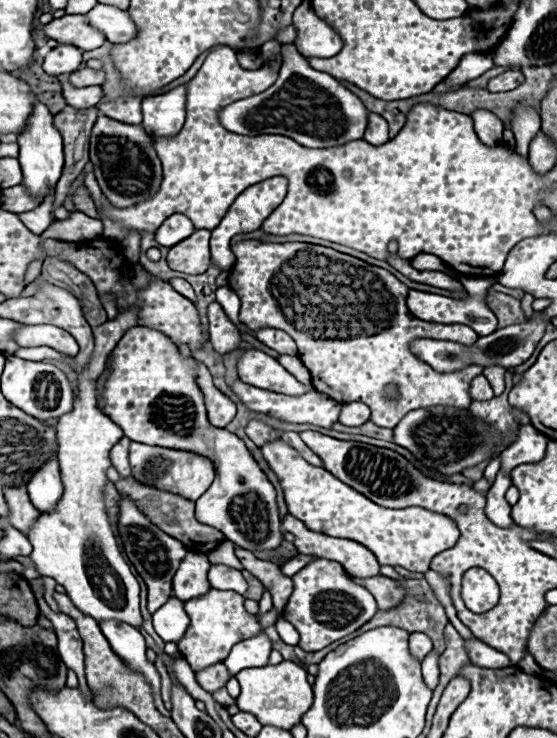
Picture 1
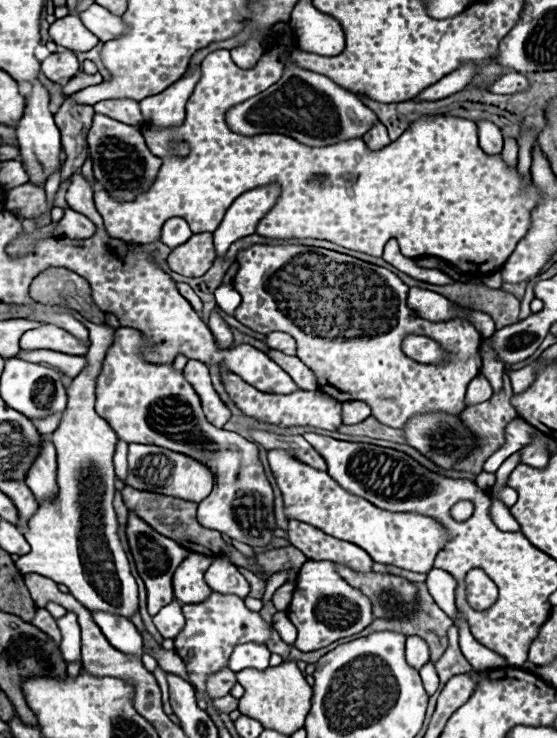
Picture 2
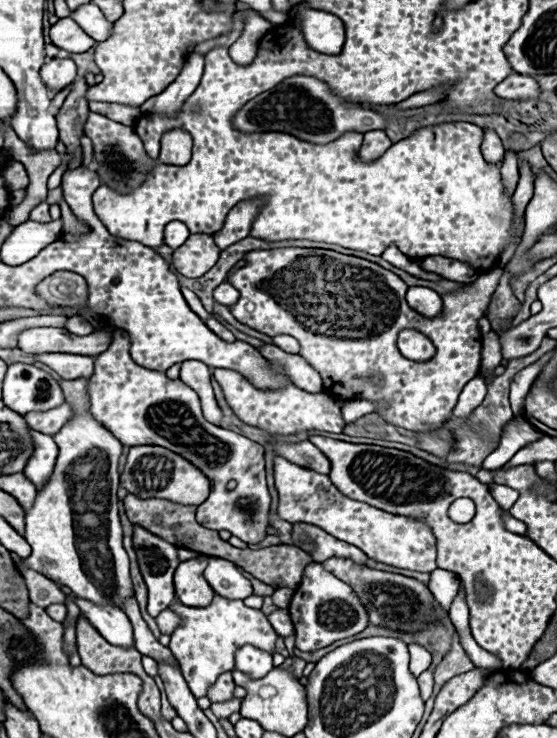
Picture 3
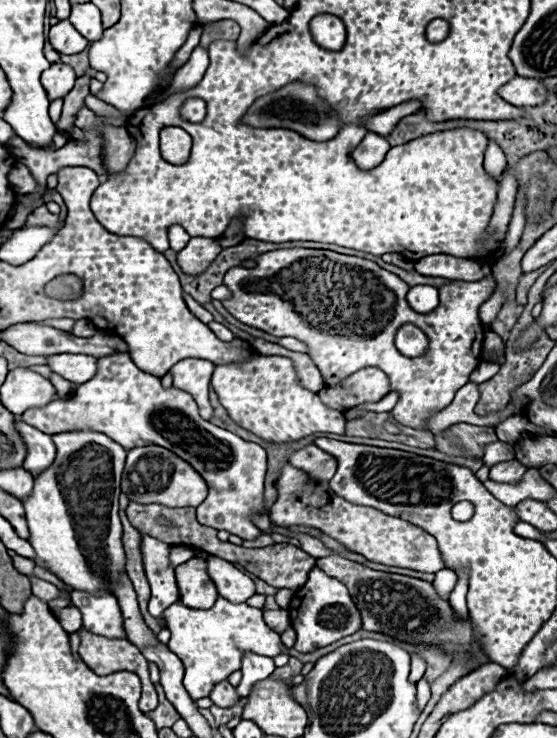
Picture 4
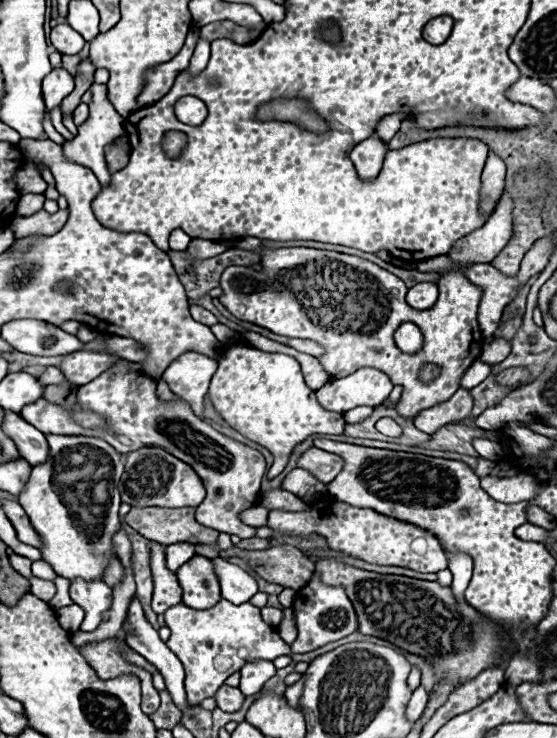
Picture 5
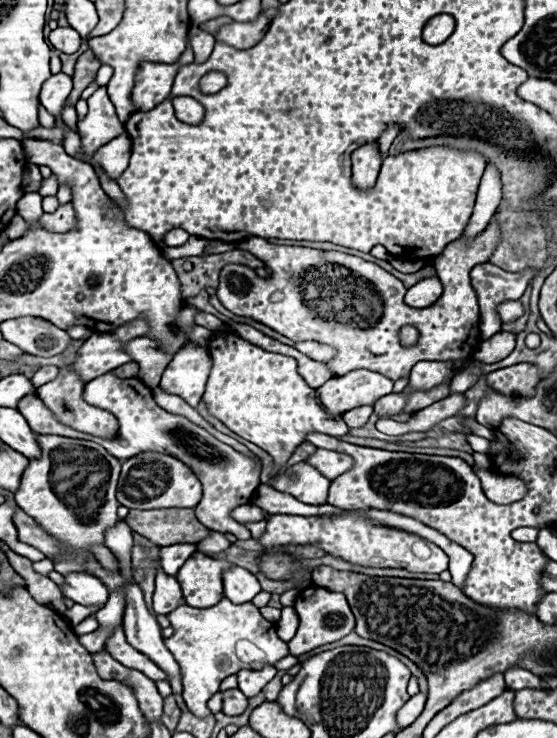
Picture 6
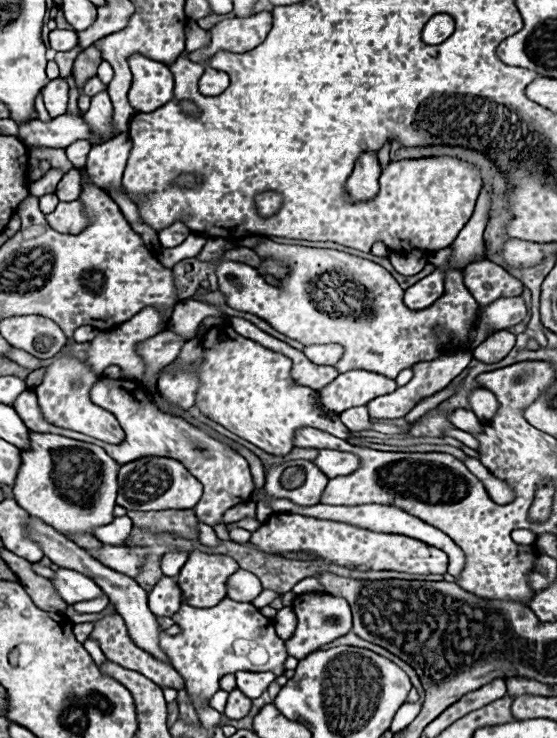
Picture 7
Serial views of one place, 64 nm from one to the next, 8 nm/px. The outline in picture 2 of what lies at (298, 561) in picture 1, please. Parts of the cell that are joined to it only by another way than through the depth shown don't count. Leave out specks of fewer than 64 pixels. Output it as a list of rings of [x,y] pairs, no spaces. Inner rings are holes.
[[[284,570],[276,573],[266,582],[266,590],[264,596],[262,597],[264,604],[270,601],[276,589],[288,580],[289,573],[290,570]]]

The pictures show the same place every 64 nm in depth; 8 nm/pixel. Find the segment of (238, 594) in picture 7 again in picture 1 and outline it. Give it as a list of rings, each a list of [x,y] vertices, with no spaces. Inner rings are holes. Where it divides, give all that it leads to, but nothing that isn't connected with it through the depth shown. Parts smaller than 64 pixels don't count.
[[[216,564],[208,570],[208,582],[216,590],[234,590],[238,594],[244,594],[248,590],[248,584],[240,574],[240,570],[234,570],[222,564]]]

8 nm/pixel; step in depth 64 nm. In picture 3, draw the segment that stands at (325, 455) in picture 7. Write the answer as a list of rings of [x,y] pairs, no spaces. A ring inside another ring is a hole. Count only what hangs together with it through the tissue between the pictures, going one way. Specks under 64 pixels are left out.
[[[300,442],[300,444],[278,444],[278,454],[286,460],[306,466],[320,474],[330,474],[330,460],[312,444],[312,442]]]

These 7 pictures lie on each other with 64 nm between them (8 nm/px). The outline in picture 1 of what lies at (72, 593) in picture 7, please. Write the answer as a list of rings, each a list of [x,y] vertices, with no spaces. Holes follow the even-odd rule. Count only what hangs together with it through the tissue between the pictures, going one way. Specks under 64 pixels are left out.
[[[106,620],[100,622],[100,628],[104,632],[104,636],[108,638],[110,646],[116,650],[116,654],[120,658],[124,658],[124,662],[142,672],[148,682],[154,686],[154,696],[156,696],[156,706],[164,712],[164,704],[160,698],[160,676],[154,668],[154,664],[150,664],[146,660],[146,644],[144,644],[144,636],[140,634],[140,630],[136,630],[134,626],[126,624],[126,622],[116,622],[116,620]]]

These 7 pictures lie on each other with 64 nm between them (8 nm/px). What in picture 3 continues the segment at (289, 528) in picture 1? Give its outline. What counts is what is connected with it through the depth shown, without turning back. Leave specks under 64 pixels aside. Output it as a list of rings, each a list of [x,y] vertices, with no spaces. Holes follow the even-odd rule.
[[[294,524],[292,534],[294,534],[294,544],[298,544],[298,540],[296,540],[298,534],[308,534],[310,538],[314,538],[316,550],[310,552],[312,558],[314,558],[314,562],[322,562],[322,560],[332,558],[332,556],[336,556],[336,558],[350,558],[356,564],[364,564],[368,560],[358,548],[354,548],[354,546],[350,546],[350,544],[338,540],[338,538],[332,538],[330,534],[326,534],[324,530],[316,528],[316,526],[310,526],[310,524]]]

